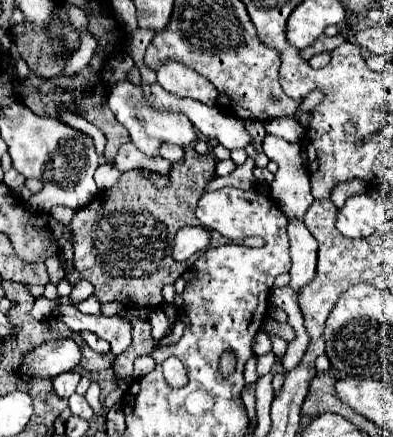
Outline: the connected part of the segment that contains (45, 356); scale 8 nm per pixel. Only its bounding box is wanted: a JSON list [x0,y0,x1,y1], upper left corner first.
[21,339,83,377]

